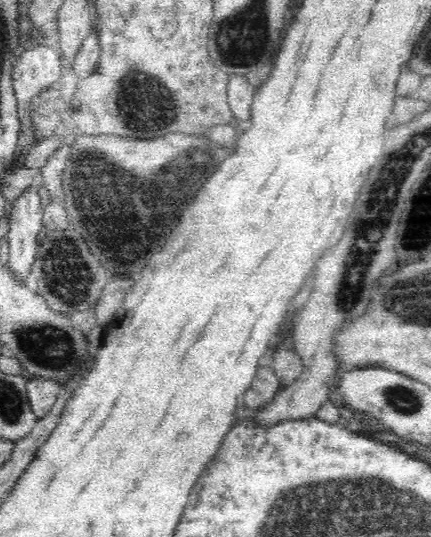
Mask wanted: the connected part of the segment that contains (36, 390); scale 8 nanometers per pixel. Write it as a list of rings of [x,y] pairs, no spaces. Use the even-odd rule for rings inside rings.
[[[42,376],[29,377],[27,382],[27,395],[29,398],[30,411],[42,419],[46,417],[54,407],[58,397],[60,383],[53,379]]]

